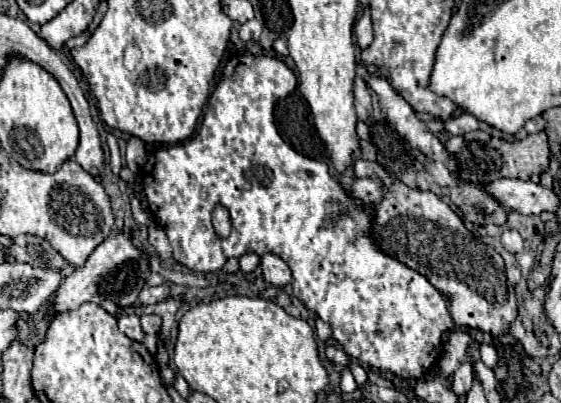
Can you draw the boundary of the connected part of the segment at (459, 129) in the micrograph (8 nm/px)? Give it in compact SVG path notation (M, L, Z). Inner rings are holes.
M462 113L458 116L452 117L444 123L444 131L452 136L464 135L465 133L481 128L492 137L499 137L509 142L517 141L515 136L507 135L483 121L479 121L468 113Z

